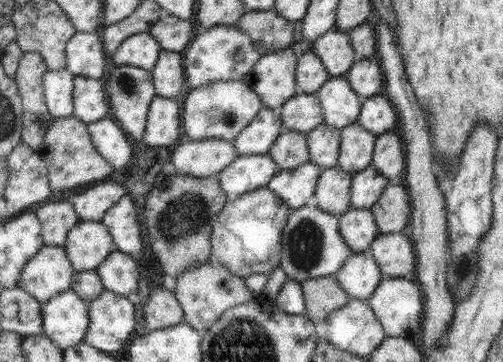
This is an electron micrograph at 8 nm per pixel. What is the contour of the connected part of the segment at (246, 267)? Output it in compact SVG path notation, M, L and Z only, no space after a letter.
M267 187L228 199L212 226L212 259L215 258L229 274L242 279L251 275L270 274L279 267L282 234L289 214L286 202L270 193Z

